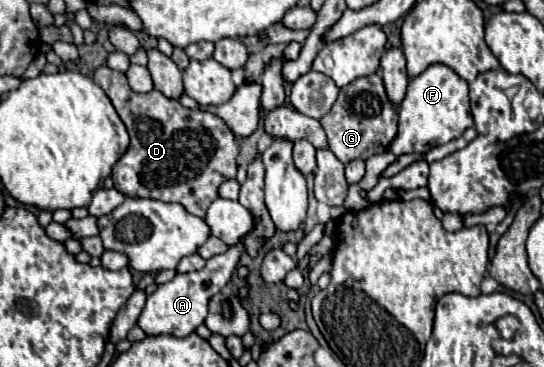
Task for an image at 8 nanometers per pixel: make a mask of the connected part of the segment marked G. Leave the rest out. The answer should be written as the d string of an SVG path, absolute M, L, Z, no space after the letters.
M370 75L370 77L360 77L356 81L352 81L352 85L346 85L340 89L340 95L332 107L332 111L328 115L322 117L322 127L328 135L328 145L330 151L342 161L348 163L352 159L368 159L376 153L380 153L382 145L380 145L380 137L374 135L372 127L368 125L368 121L378 119L378 125L382 127L384 137L388 137L388 143L396 137L396 123L398 123L398 113L394 109L394 105L388 101L382 79L378 75Z

